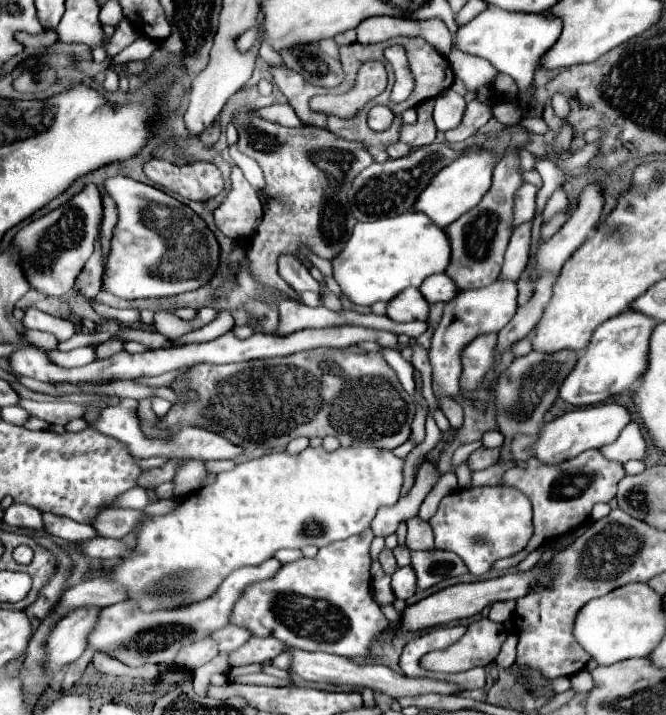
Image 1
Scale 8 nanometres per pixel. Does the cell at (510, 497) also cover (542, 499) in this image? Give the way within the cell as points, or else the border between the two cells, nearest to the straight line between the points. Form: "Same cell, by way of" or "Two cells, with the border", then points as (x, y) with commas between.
Two cells, with the border (492, 571), (492, 566), (498, 560), (522, 551), (526, 547), (528, 538), (530, 538), (534, 531), (532, 503), (529, 497), (516, 487), (502, 485)

